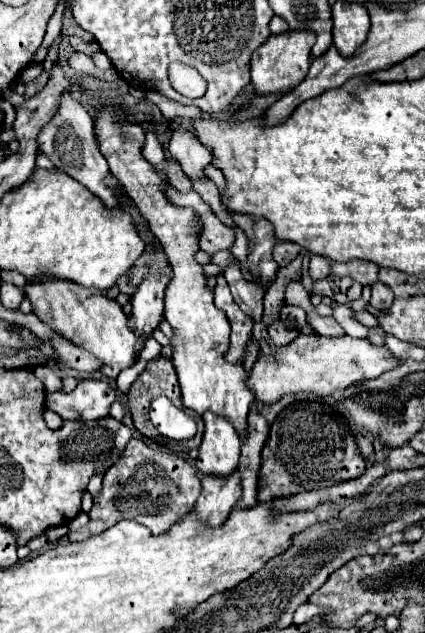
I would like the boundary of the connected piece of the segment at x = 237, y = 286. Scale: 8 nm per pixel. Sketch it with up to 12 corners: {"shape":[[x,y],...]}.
{"shape":[[224,269],[262,355],[248,387],[270,405],[330,395],[400,365],[368,339],[300,333],[276,347],[264,287]]}

